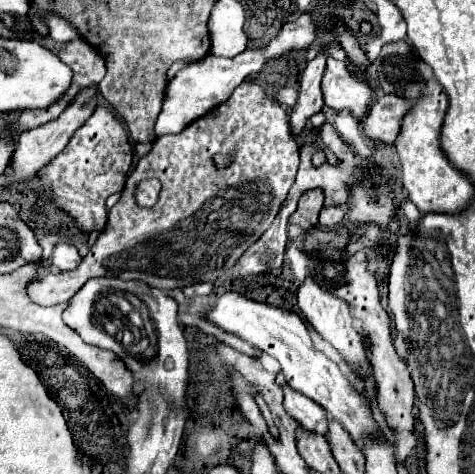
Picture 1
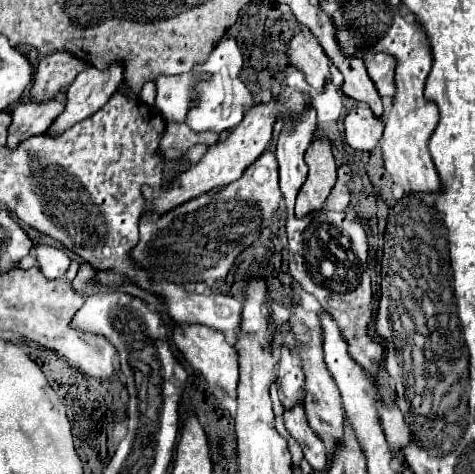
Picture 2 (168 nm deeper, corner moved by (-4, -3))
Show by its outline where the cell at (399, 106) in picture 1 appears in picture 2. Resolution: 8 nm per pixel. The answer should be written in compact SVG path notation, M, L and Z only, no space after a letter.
M357 104L345 116L345 142L353 150L373 150L383 134L383 120L375 118L367 104Z

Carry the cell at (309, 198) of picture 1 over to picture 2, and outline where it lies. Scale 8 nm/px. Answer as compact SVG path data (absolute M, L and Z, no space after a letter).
M315 138L305 152L305 164L309 166L309 176L295 204L295 214L299 218L313 210L319 210L337 182L337 168L331 154L331 142Z

